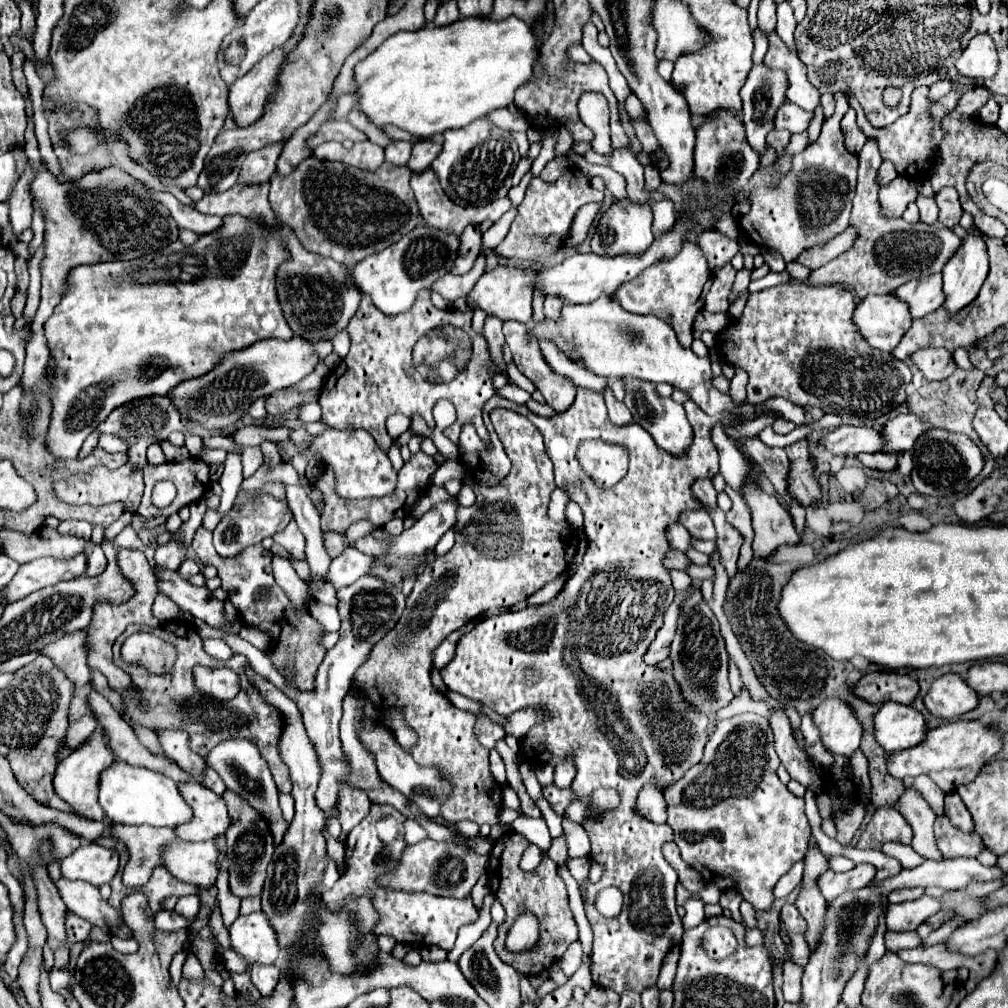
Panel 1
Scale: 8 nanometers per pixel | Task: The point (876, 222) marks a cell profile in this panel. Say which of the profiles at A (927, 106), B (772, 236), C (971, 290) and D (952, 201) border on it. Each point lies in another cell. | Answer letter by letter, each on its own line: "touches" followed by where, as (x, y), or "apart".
A: touches (877, 147)
B: touches (855, 190)
C: touches (951, 257)
D: touches (944, 226)

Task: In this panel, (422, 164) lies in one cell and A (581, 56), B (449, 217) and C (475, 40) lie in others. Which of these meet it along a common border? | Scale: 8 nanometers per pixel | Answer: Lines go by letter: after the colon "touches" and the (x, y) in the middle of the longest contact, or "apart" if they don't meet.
A: apart
B: touches (421, 171)
C: touches (428, 138)

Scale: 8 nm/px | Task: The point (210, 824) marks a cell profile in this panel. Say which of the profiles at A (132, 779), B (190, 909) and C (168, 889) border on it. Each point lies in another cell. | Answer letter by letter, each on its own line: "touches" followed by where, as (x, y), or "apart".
A: touches (186, 803)
B: apart
C: apart

